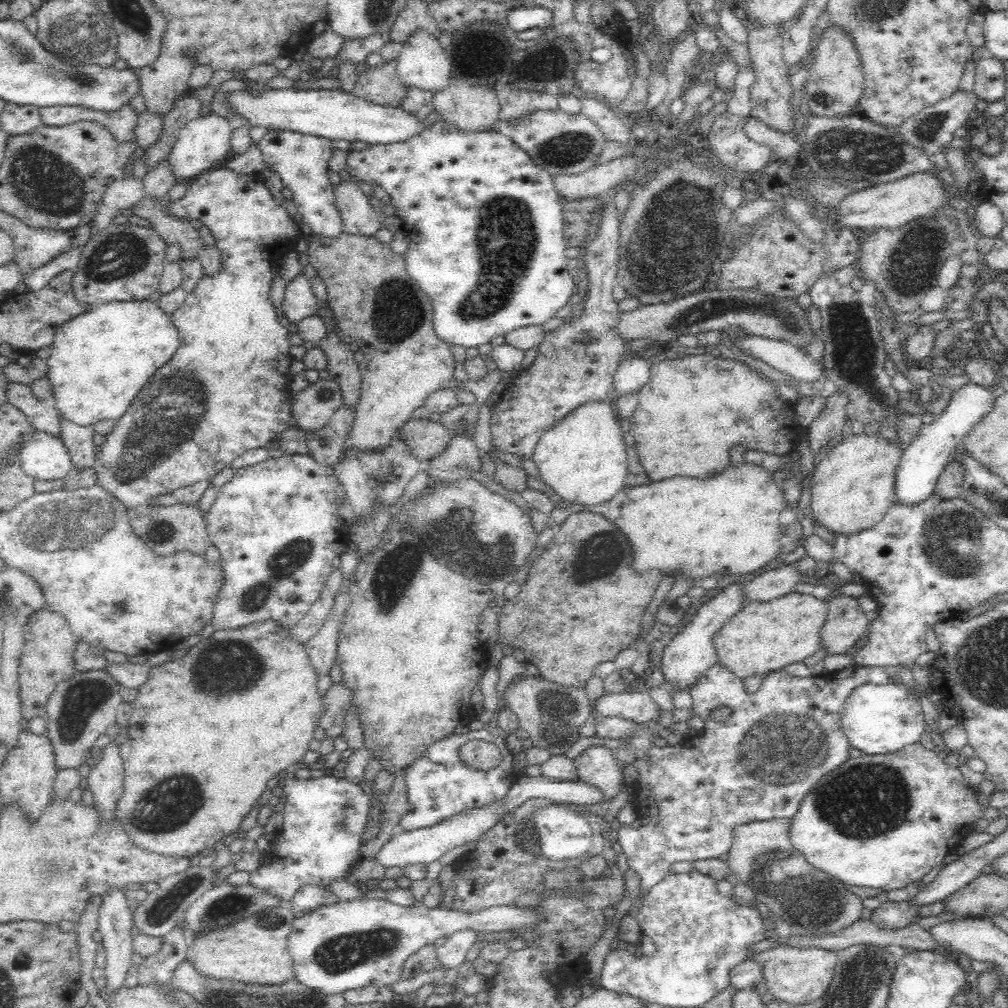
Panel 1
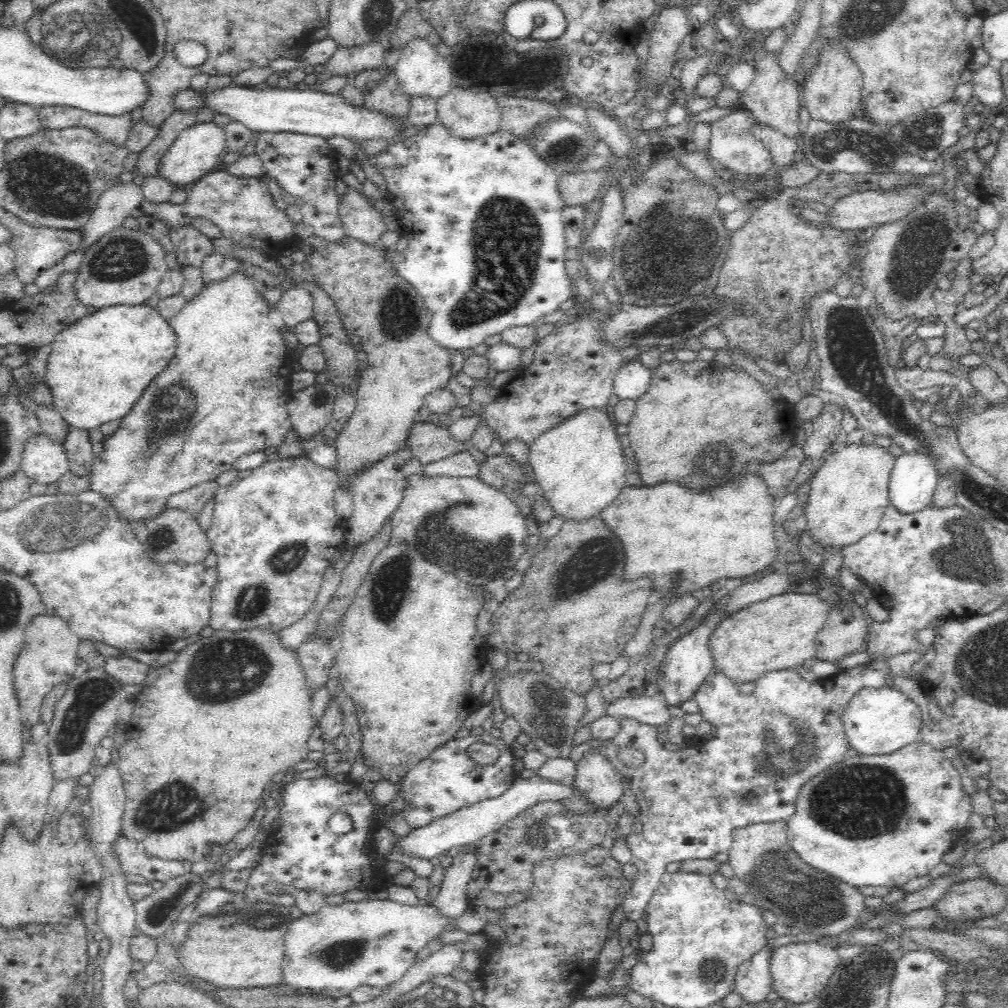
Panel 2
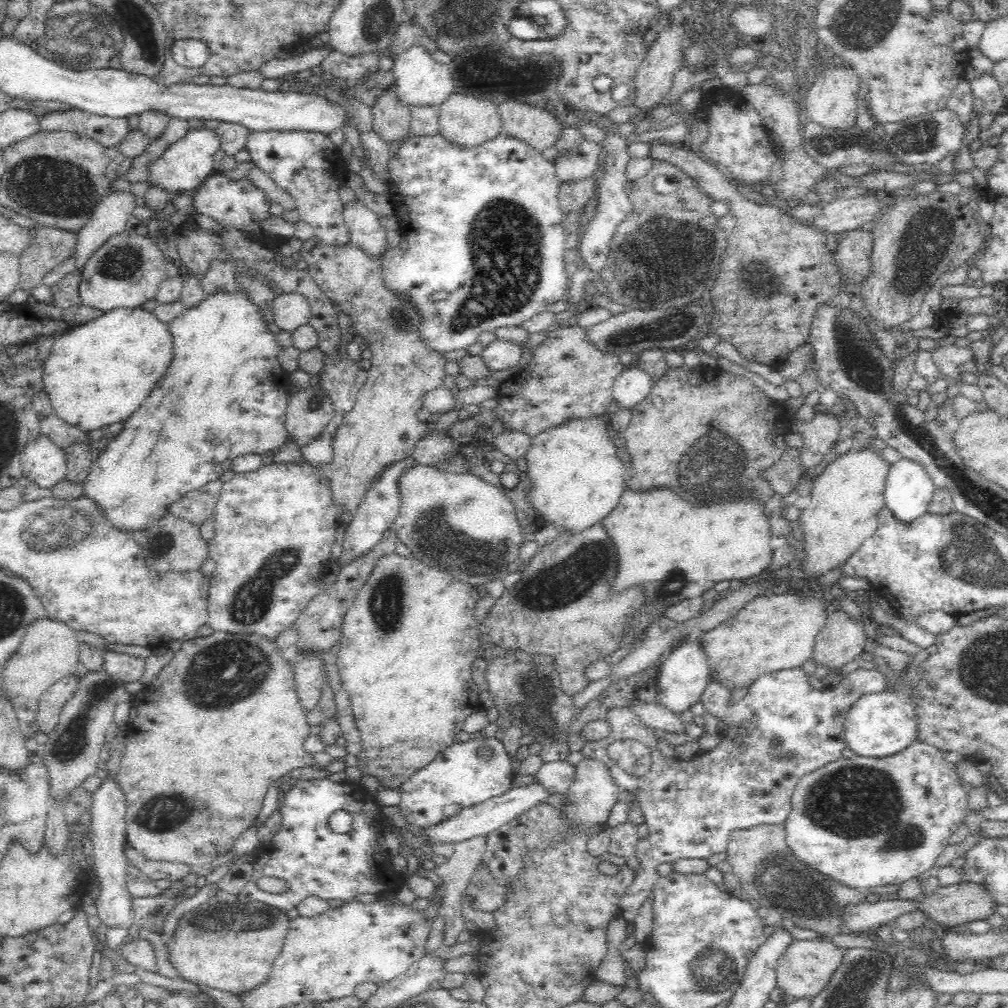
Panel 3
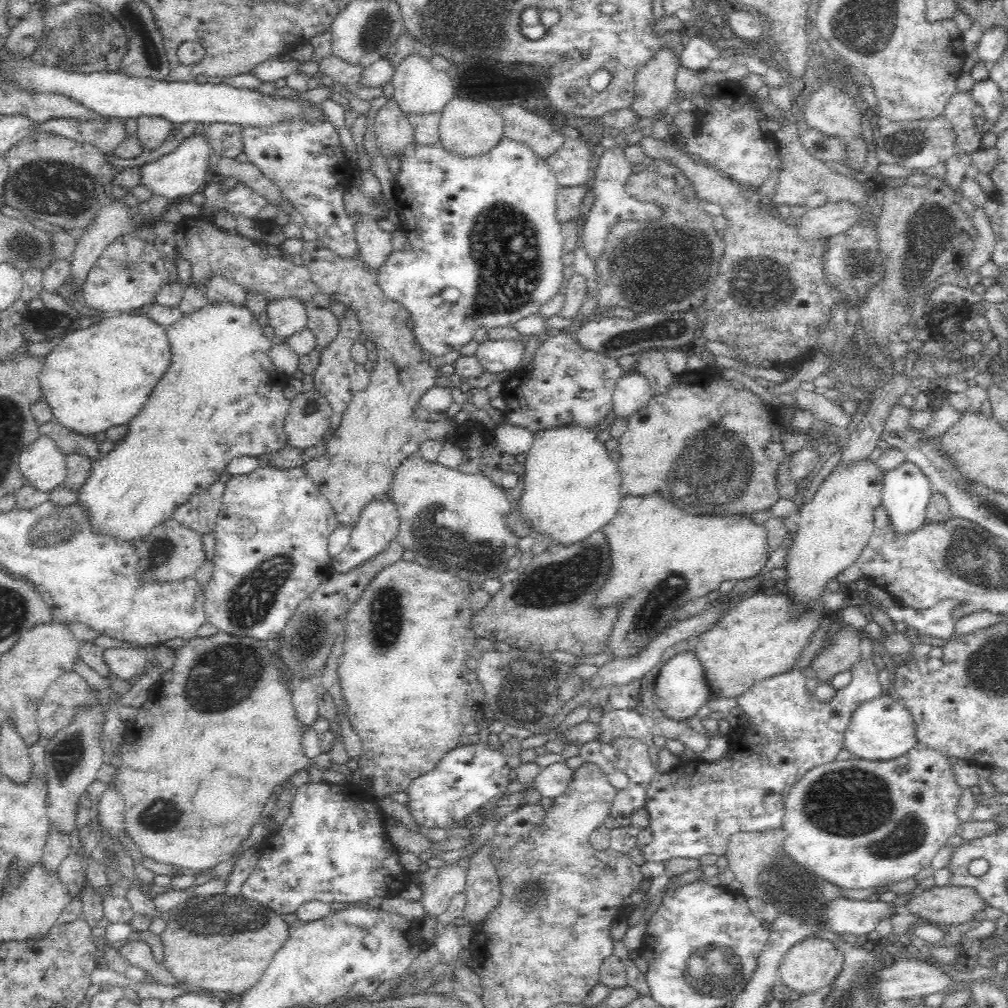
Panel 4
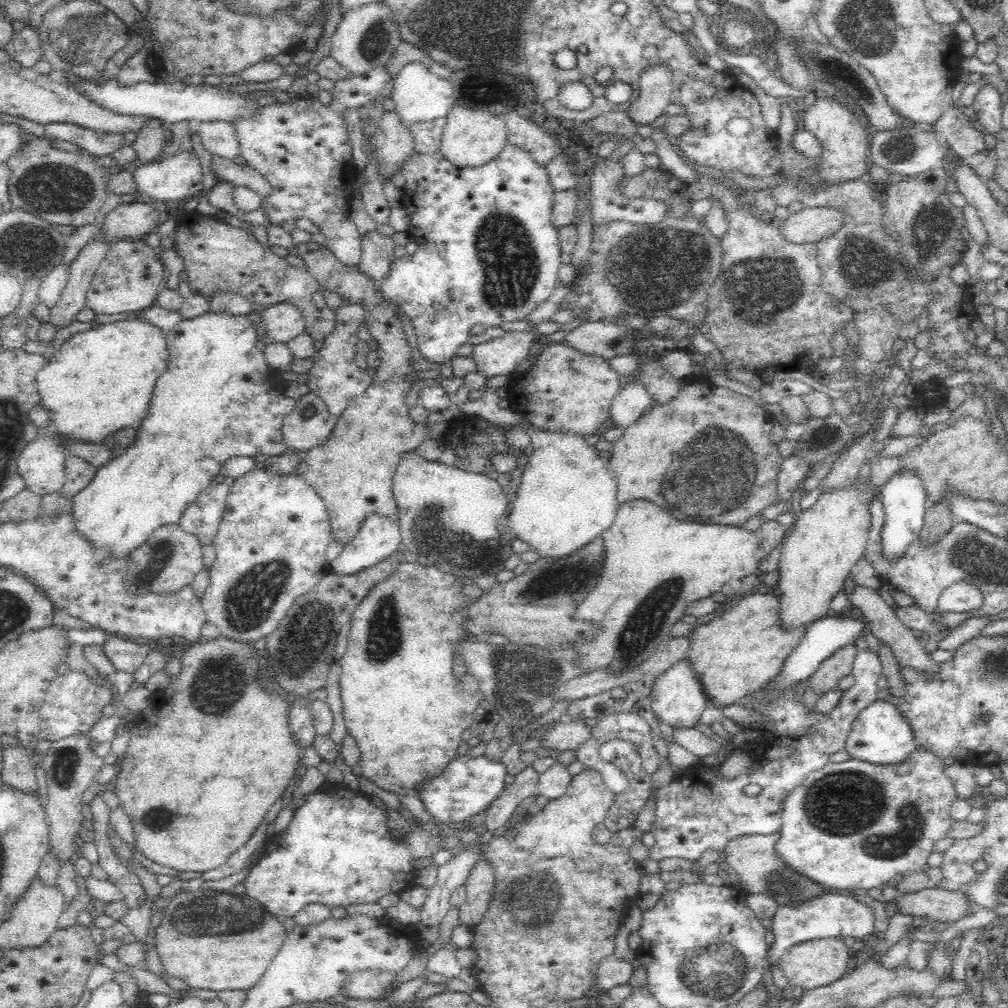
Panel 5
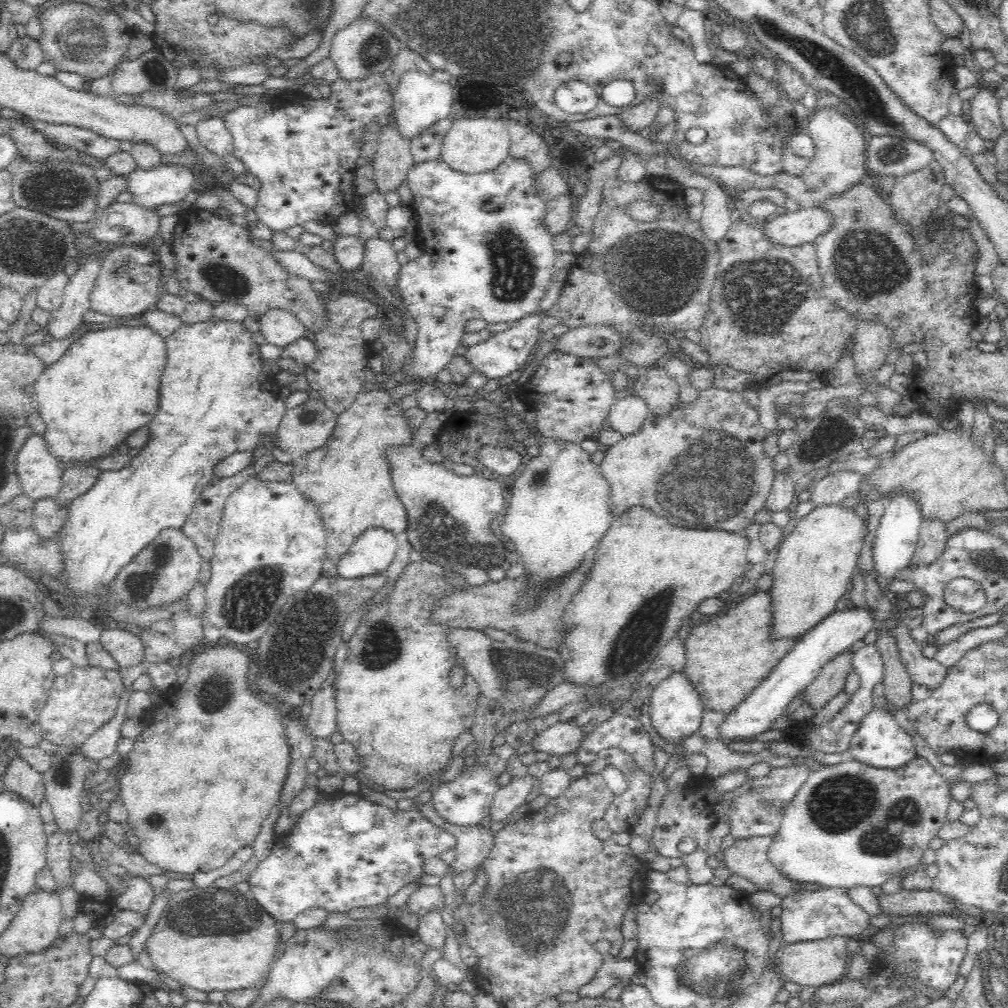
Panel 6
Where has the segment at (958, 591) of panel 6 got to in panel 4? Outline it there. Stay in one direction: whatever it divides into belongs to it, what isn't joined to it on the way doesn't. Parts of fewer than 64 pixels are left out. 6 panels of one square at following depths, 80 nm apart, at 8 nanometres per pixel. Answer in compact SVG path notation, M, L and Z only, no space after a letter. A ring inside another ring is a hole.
M871 584L866 593L886 608L890 618L911 631L917 631L924 636L934 636L948 640L955 633L956 623L952 618L954 608L960 607L956 599L945 599L929 609L914 609L899 606L884 589Z

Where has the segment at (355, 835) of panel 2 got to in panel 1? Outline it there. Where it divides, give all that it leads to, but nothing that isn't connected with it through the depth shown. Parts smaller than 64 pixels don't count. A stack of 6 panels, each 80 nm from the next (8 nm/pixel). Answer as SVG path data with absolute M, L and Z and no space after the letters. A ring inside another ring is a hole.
M333 775L318 778L310 776L307 779L295 776L286 780L281 792L286 796L282 829L272 835L272 847L265 852L263 863L250 873L249 885L263 894L273 896L281 904L290 904L296 891L302 886L313 884L329 888L332 882L350 876L352 868L358 864L358 850L364 844L362 832L368 822L368 795L360 785L350 782L345 777L338 779Z

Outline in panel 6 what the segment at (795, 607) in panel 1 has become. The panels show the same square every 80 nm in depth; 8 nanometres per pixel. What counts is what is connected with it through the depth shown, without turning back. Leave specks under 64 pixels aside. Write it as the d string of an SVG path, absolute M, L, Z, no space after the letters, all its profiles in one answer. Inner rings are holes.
M755 591L750 597L730 604L726 616L717 616L698 626L689 624L692 628L684 640L686 664L681 672L692 685L702 708L728 714L792 650L794 640L769 638L771 610L768 592Z

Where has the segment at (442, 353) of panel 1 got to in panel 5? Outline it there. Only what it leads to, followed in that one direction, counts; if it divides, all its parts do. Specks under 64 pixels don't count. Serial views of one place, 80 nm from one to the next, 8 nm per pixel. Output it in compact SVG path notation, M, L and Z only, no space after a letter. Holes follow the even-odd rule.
M314 241L300 243L297 254L302 257L304 264L308 267L310 274L324 288L339 294L343 299L364 303L368 307L369 316L364 320L370 332L371 338L378 344L377 351L380 354L380 364L377 371L371 376L370 386L360 395L356 396L337 418L336 426L330 433L328 440L320 446L311 448L300 455L300 462L296 467L295 474L306 485L313 490L325 504L328 513L329 526L332 529L332 542L346 547L359 534L361 527L369 517L380 515L390 523L399 525L400 511L398 503L392 493L392 482L397 471L399 454L404 451L414 451L424 439L440 439L447 431L447 423L436 423L432 428L426 424L416 424L408 416L408 405L405 403L406 393L411 389L414 367L409 363L412 358L411 347L405 337L405 328L402 318L396 309L384 301L383 293L374 288L374 281L366 276L358 266L352 268L344 266L335 254L325 245Z

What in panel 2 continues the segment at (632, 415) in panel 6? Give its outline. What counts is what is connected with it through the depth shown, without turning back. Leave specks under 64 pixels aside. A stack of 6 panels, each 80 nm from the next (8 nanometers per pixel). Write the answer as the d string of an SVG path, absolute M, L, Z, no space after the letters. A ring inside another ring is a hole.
M636 358L625 361L613 382L613 394L620 400L638 400L648 392L652 373Z

